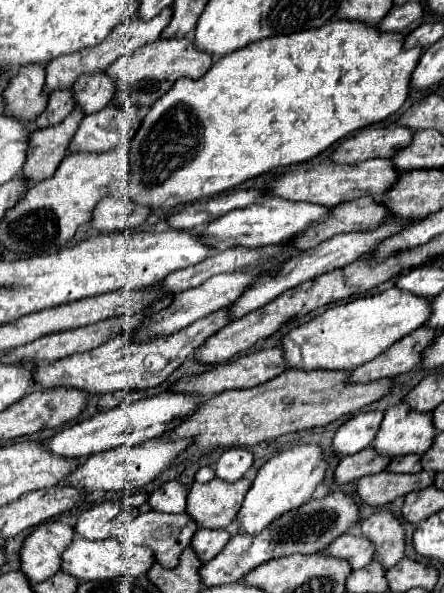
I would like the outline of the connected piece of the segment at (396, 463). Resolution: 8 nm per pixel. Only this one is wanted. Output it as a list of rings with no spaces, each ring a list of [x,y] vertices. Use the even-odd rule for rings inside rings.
[[[404,455],[400,459],[392,459],[386,467],[390,473],[418,473],[422,471],[420,467],[420,455]]]

